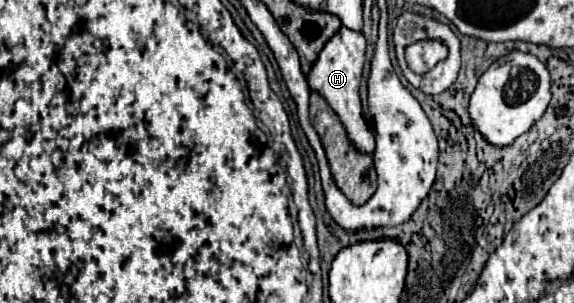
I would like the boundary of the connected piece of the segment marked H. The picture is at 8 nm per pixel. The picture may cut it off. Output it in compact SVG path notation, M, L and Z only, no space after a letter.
M340 27L338 33L326 41L326 45L318 53L318 59L314 61L314 65L306 77L308 77L308 85L312 87L312 91L318 91L330 103L330 107L338 113L354 147L362 153L372 153L374 151L374 133L368 129L366 121L362 117L362 103L360 103L360 93L358 93L360 81L362 81L364 53L366 53L364 35L360 31Z

